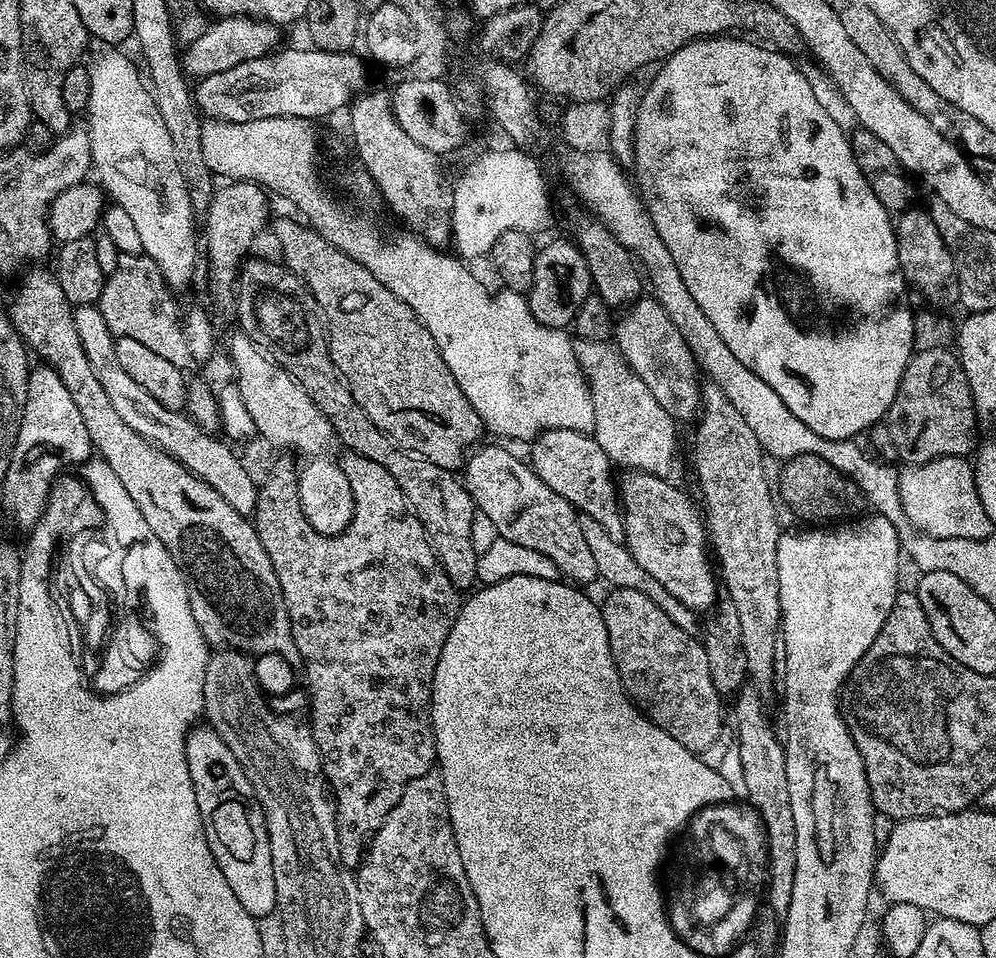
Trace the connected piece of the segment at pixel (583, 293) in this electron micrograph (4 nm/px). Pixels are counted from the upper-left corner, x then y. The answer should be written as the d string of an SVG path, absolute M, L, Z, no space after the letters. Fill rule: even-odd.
M571 239L552 240L543 249L537 251L532 271L532 285L528 288L526 299L530 314L546 328L567 329L573 323L576 309L594 289L590 270L582 258L579 248Z

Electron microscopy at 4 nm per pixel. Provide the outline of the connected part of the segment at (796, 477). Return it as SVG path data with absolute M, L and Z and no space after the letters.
M813 453L798 455L787 461L783 465L784 469L780 472L780 488L778 484L778 496L784 504L800 520L816 520L812 522L836 522L844 516L856 503L862 500L854 481L849 480L842 473L834 468L829 462L822 457L815 456Z

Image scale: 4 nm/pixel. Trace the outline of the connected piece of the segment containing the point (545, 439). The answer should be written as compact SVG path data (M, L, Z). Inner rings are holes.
M550 429L531 441L534 474L554 490L566 502L570 502L577 513L598 522L610 538L617 542L624 539L624 513L620 511L618 484L612 480L614 465L608 455L598 446L595 435L579 433L578 430Z

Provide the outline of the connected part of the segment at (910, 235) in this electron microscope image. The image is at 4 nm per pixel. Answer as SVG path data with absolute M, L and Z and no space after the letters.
M909 207L895 217L896 245L898 246L898 262L900 272L909 285L912 284L929 300L931 307L942 310L950 307L953 300L959 299L958 278L954 270L954 258L942 242L942 234L938 234L938 226L934 226L934 218L923 208Z

